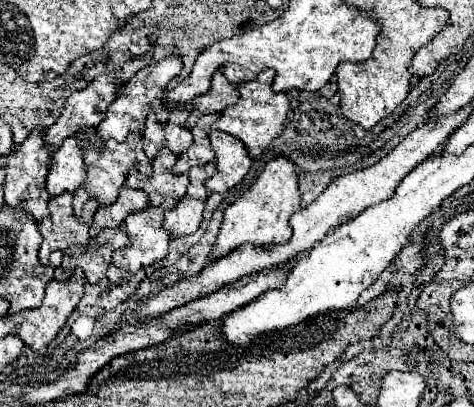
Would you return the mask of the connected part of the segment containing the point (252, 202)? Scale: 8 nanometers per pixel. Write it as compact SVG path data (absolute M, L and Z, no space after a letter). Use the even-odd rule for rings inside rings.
M277 155L267 161L263 173L257 181L233 203L225 209L223 225L217 235L217 241L211 251L211 259L223 257L229 251L237 249L243 243L255 245L275 245L285 243L291 237L289 217L301 207L301 191L299 191L299 167L287 157Z

